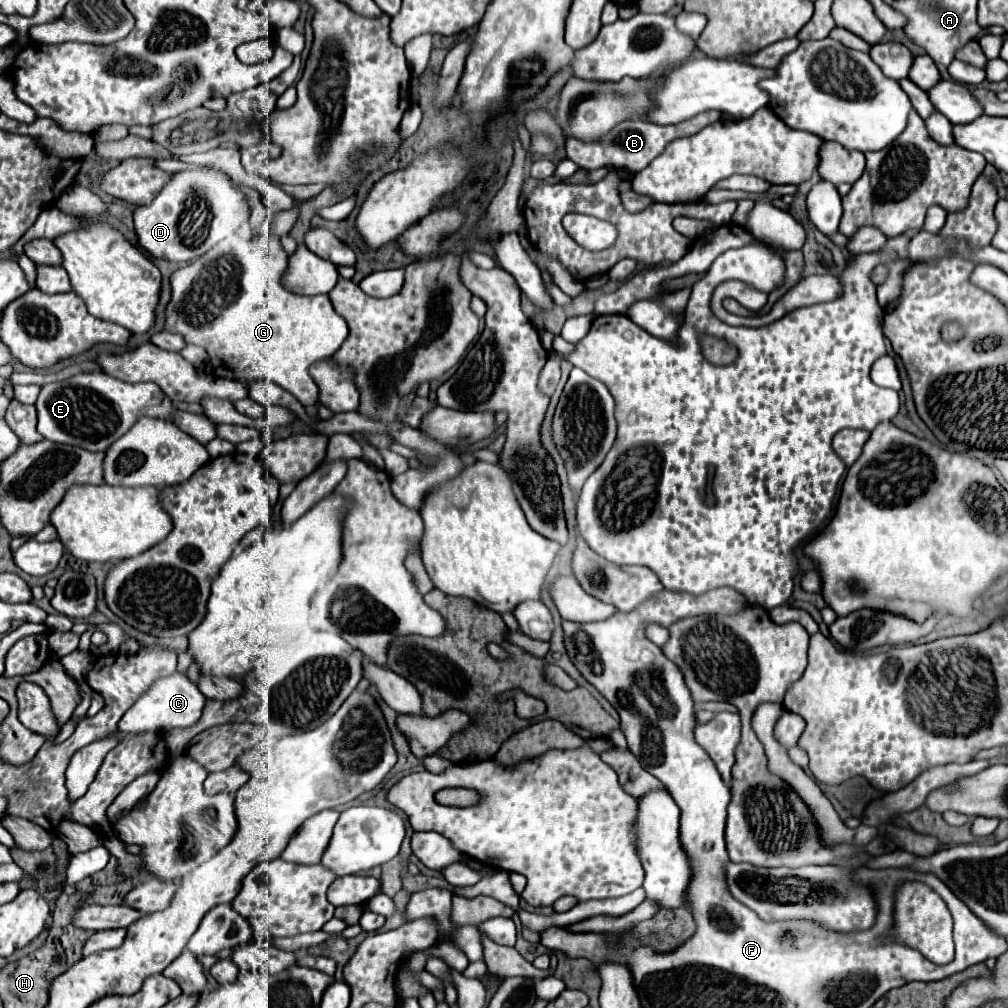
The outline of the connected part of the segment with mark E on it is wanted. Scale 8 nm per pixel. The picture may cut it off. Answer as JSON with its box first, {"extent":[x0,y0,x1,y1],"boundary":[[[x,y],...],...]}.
{"extent":[35,371,175,451],"boundary":[[[91,371],[91,373],[77,373],[65,381],[55,381],[55,383],[45,383],[41,385],[41,393],[35,401],[37,409],[37,431],[47,439],[63,445],[77,445],[87,451],[105,451],[115,439],[123,437],[133,423],[139,417],[159,417],[159,419],[169,419],[171,413],[175,411],[171,399],[159,389],[155,383],[123,383],[103,371]]]}

